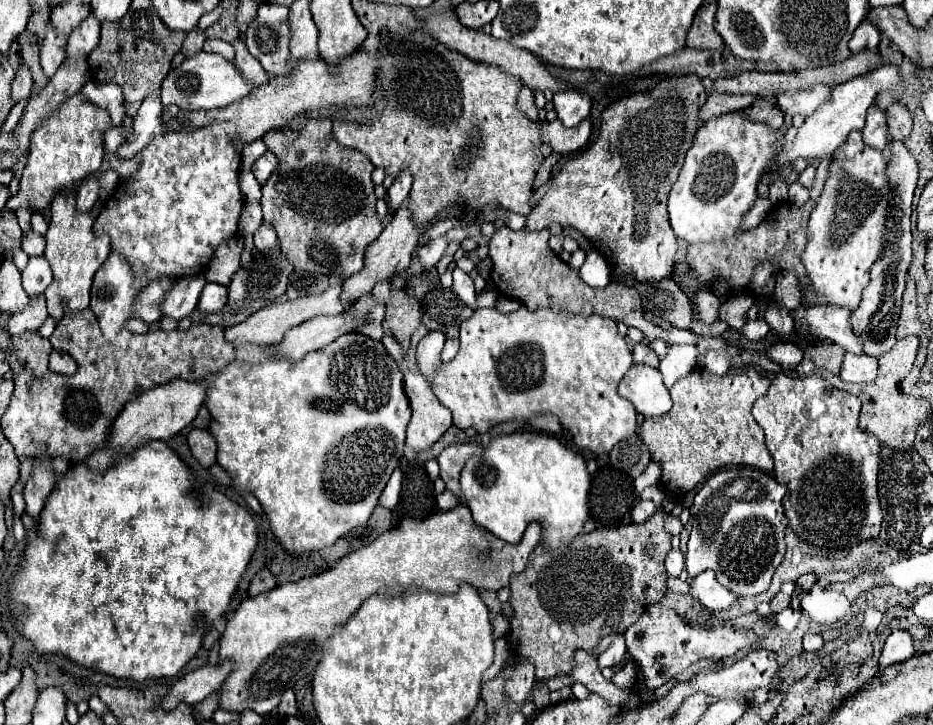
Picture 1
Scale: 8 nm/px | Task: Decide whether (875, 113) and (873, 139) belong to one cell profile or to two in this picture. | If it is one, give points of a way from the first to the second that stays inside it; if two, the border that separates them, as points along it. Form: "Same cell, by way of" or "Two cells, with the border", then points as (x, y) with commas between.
Same cell, by way of (868, 136)

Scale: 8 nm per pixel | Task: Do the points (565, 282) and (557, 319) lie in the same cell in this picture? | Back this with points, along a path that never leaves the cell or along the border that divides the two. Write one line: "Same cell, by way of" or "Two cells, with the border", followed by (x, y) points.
Two cells, with the border (523, 304), (530, 311), (551, 307), (560, 308), (576, 315), (588, 316), (598, 314), (617, 320)

